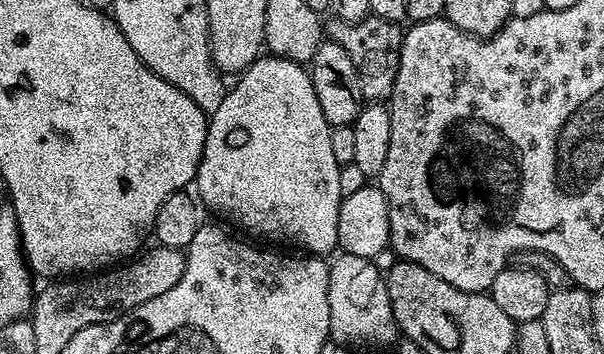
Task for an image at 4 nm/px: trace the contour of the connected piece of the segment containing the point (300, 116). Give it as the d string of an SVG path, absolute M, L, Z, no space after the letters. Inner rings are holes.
M262 56L241 71L234 82L237 83L228 87L223 104L208 119L205 147L195 179L200 205L226 218L221 220L230 227L238 226L233 228L246 230L241 231L246 235L254 234L249 235L254 239L266 238L269 241L266 243L296 248L309 256L332 255L338 249L339 208L343 197L339 188L341 167L331 153L331 127L323 116L323 108L319 108L312 73L300 62Z

